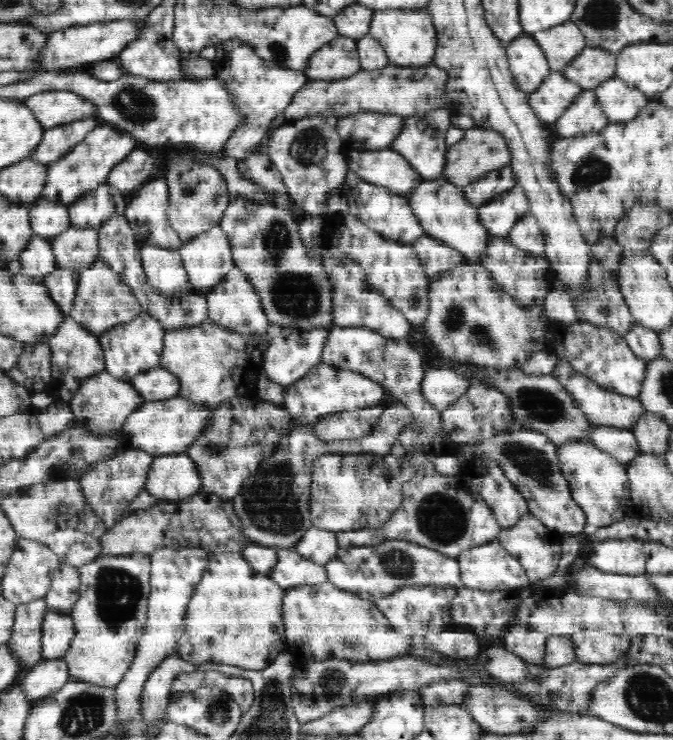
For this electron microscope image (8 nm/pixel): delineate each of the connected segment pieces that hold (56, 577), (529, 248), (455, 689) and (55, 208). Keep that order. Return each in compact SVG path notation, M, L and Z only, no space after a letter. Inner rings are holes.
M60 563L53 572L50 590L46 593L48 610L68 613L80 598L80 572L77 567Z
M526 212L526 216L522 216L522 220L512 228L507 238L511 244L530 255L543 257L545 254L545 238L541 226L529 212Z
M440 680L430 686L422 686L418 692L425 706L463 705L468 688L470 686L462 680Z
M54 202L31 204L30 221L34 234L49 240L71 228L68 206Z

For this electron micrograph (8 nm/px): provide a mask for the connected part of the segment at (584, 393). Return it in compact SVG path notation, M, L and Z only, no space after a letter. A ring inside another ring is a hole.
M560 360L556 364L552 376L562 382L566 391L570 392L570 395L574 396L574 399L577 400L578 408L581 408L582 412L585 412L586 417L590 420L590 423L596 426L608 426L629 430L641 419L642 412L646 411L638 398L606 391L596 383L591 382L587 376L577 374L577 372L571 370L569 363L566 361Z

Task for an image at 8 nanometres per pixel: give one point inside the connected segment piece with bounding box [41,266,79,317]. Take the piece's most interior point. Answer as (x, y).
(62, 284)

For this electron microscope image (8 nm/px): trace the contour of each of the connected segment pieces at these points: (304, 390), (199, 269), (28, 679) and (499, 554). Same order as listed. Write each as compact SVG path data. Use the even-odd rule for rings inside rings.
M324 362L314 365L300 380L294 381L287 387L283 406L295 424L313 425L323 416L380 405L380 402L386 398L385 387L369 376L350 369L336 368Z
M219 225L179 249L194 292L204 297L235 266L228 236Z
M42 659L23 673L16 685L22 688L30 705L34 705L54 696L69 682L69 678L68 666L63 659Z
M497 540L466 549L456 559L462 571L462 587L485 591L527 588L531 585L520 561L514 558Z

